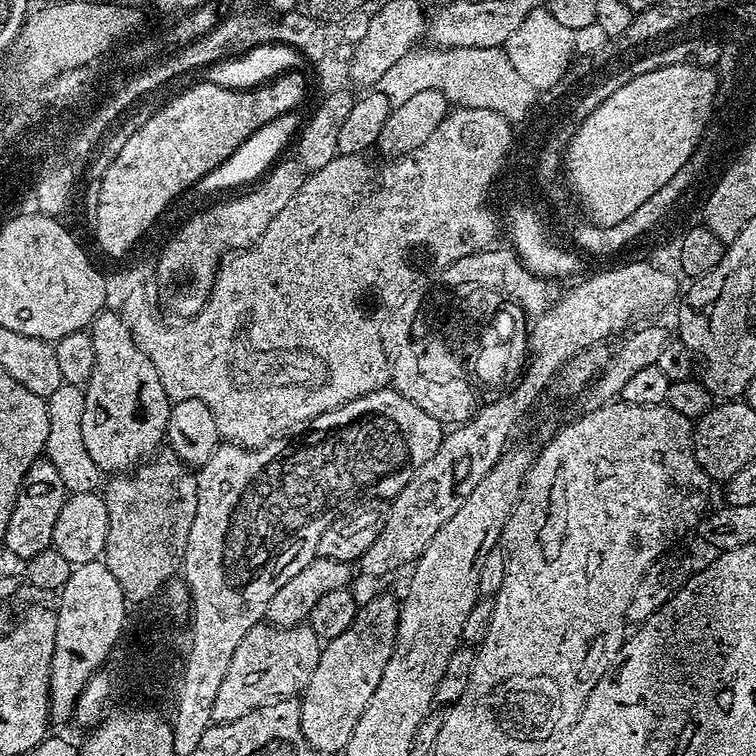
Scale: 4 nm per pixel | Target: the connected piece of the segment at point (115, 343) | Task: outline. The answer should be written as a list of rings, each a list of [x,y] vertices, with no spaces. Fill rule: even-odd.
[[[119,311],[101,312],[90,325],[90,339],[94,346],[96,369],[84,388],[82,443],[86,445],[86,454],[94,458],[94,466],[98,466],[101,473],[124,474],[149,459],[165,443],[170,401],[162,386],[162,378],[158,378],[158,370],[154,370],[154,362],[150,362],[147,354],[140,351],[132,331],[128,329],[128,321]]]

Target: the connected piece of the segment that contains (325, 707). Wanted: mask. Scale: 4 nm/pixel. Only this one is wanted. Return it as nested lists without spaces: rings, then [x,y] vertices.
[[[376,596],[357,607],[354,622],[347,630],[321,647],[318,667],[314,674],[310,674],[310,682],[299,697],[302,734],[314,750],[321,754],[343,753],[350,742],[350,734],[354,734],[354,726],[358,726],[358,718],[362,718],[362,710],[366,710],[366,702],[370,702],[370,694],[374,694],[374,690],[378,690],[378,682],[382,682],[382,670],[386,670],[386,662],[390,662],[399,621],[400,604],[397,597],[395,600],[392,596]]]

